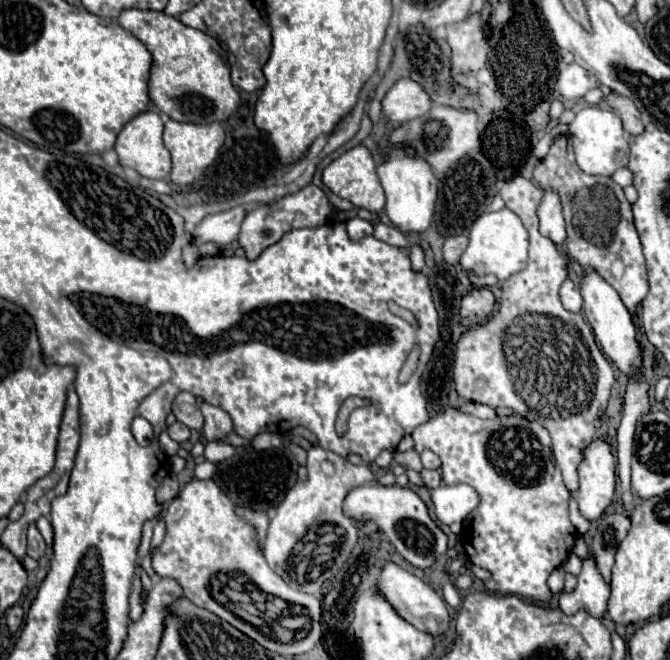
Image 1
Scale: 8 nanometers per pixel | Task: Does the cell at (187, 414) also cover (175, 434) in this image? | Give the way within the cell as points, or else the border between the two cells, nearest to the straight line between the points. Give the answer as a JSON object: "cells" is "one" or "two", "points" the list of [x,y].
{"cells":"two","points":[[177,421],[180,421],[182,422],[182,424],[185,424],[189,429],[191,429],[193,433]]}

